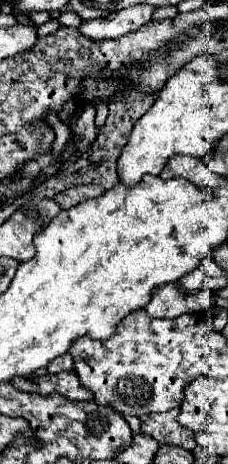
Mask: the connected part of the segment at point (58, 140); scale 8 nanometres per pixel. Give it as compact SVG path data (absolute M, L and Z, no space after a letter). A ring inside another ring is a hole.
M51 112L47 116L47 122L55 132L55 140L52 144L51 151L53 156L56 156L64 149L66 143L71 139L71 131L66 123L57 115L51 114Z

